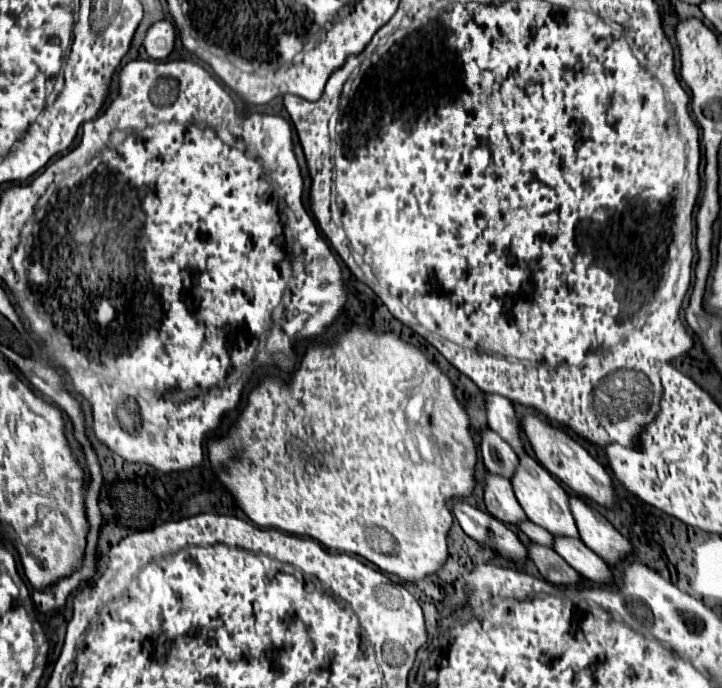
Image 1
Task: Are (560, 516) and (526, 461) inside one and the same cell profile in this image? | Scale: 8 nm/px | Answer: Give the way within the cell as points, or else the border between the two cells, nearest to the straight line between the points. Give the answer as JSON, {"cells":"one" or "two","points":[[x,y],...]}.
{"cells":"one","points":[[552,515],[525,476]]}

